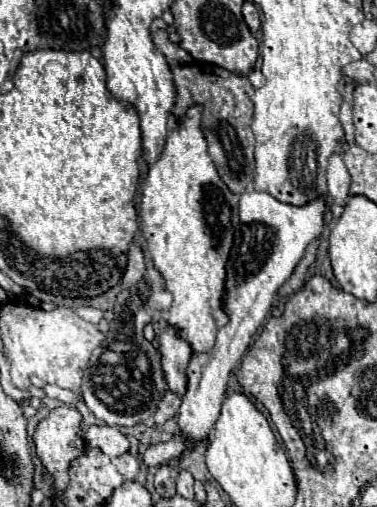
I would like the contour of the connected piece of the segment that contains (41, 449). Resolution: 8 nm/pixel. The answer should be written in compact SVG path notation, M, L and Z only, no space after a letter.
M56 408L50 412L50 416L46 420L42 420L38 424L38 430L34 434L34 444L36 444L36 454L42 458L44 466L46 466L46 476L52 478L58 486L58 490L64 490L68 484L68 468L70 462L80 456L84 452L82 448L82 438L78 436L80 432L80 412L74 408Z

